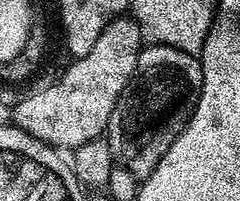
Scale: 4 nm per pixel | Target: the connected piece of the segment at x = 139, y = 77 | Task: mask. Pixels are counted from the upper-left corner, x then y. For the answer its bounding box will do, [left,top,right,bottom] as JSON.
[107,46,203,181]

